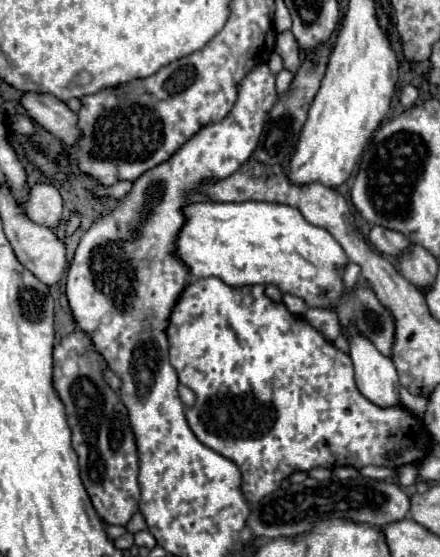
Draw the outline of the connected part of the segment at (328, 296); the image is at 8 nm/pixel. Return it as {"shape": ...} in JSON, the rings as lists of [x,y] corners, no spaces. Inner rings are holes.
{"shape":[[[192,202],[184,210],[186,224],[178,234],[176,254],[178,258],[190,268],[192,276],[196,278],[210,278],[216,276],[232,288],[254,286],[254,284],[274,284],[280,288],[282,294],[292,294],[302,298],[308,308],[330,308],[336,312],[342,334],[346,328],[354,326],[362,336],[366,336],[378,352],[384,356],[392,356],[394,346],[394,332],[396,322],[392,312],[380,304],[372,288],[358,286],[352,290],[344,288],[344,270],[348,258],[340,244],[324,230],[308,224],[296,208],[288,208],[284,204],[268,204],[268,202]]]}

